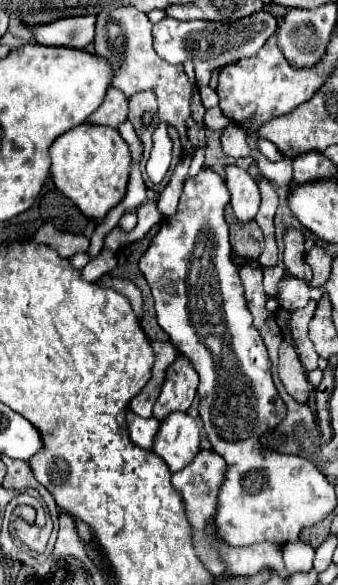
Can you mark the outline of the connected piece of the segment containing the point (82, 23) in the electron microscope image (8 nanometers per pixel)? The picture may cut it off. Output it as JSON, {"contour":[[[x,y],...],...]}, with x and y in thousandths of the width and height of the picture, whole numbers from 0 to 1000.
{"contour":[[[204,27],[204,31],[175,31],[163,38],[145,38],[139,44],[80,44],[74,38],[62,38],[74,48],[92,51],[92,58],[104,62],[104,68],[127,79],[192,79],[192,82],[257,82],[275,65],[281,65],[281,31],[287,27]]]}

